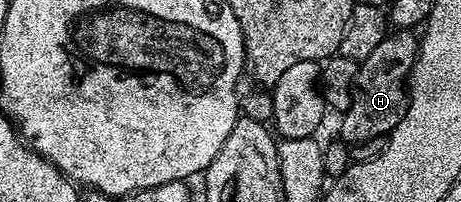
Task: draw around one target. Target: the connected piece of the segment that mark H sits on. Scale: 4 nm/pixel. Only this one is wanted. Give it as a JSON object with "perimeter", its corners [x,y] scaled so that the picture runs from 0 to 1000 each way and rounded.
{"perimeter":[[[850,153],[829,193],[829,213],[820,213],[820,233],[811,233],[811,252],[792,302],[779,307],[764,505],[755,540],[744,545],[740,579],[746,584],[738,599],[738,678],[746,698],[757,698],[757,723],[792,713],[813,688],[813,678],[833,678],[850,653],[850,639],[872,589],[872,569],[881,569],[889,475],[885,416],[894,351],[894,307],[902,292],[905,238],[907,183],[900,158]]]}

